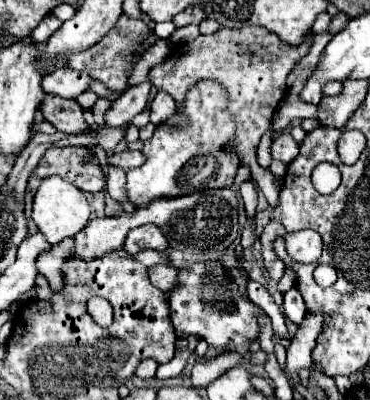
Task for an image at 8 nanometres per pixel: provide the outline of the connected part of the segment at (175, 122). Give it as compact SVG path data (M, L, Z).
M221 27L211 35L199 35L191 43L177 45L175 51L167 57L167 61L163 65L153 67L149 73L151 85L157 91L169 93L177 103L175 113L169 119L165 119L163 125L185 127L187 115L183 115L181 107L185 103L187 91L191 91L191 87L195 87L195 83L199 81L217 81L227 91L227 111L235 119L235 137L231 139L231 149L239 157L239 163L251 169L253 181L259 185L269 205L275 207L279 197L279 187L275 187L275 175L259 167L255 151L263 133L269 129L273 121L273 113L277 111L281 99L285 97L285 79L289 71L295 67L297 61L301 61L309 53L313 41L315 35L309 33L301 45L291 47L265 27L241 27L241 29Z

